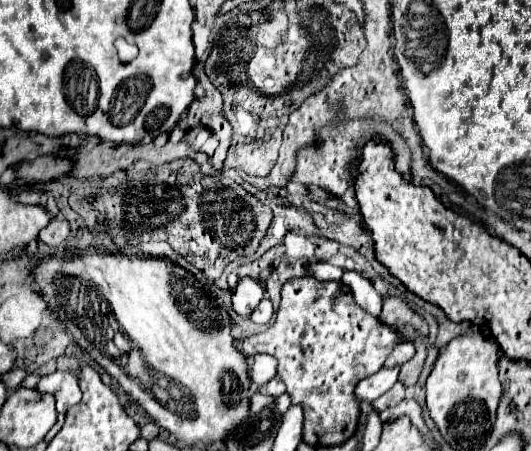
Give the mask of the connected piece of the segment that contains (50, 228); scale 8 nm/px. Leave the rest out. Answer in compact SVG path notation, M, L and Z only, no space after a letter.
M53 217L49 225L39 233L39 241L47 243L49 247L59 247L67 237L69 237L69 223L57 217Z

